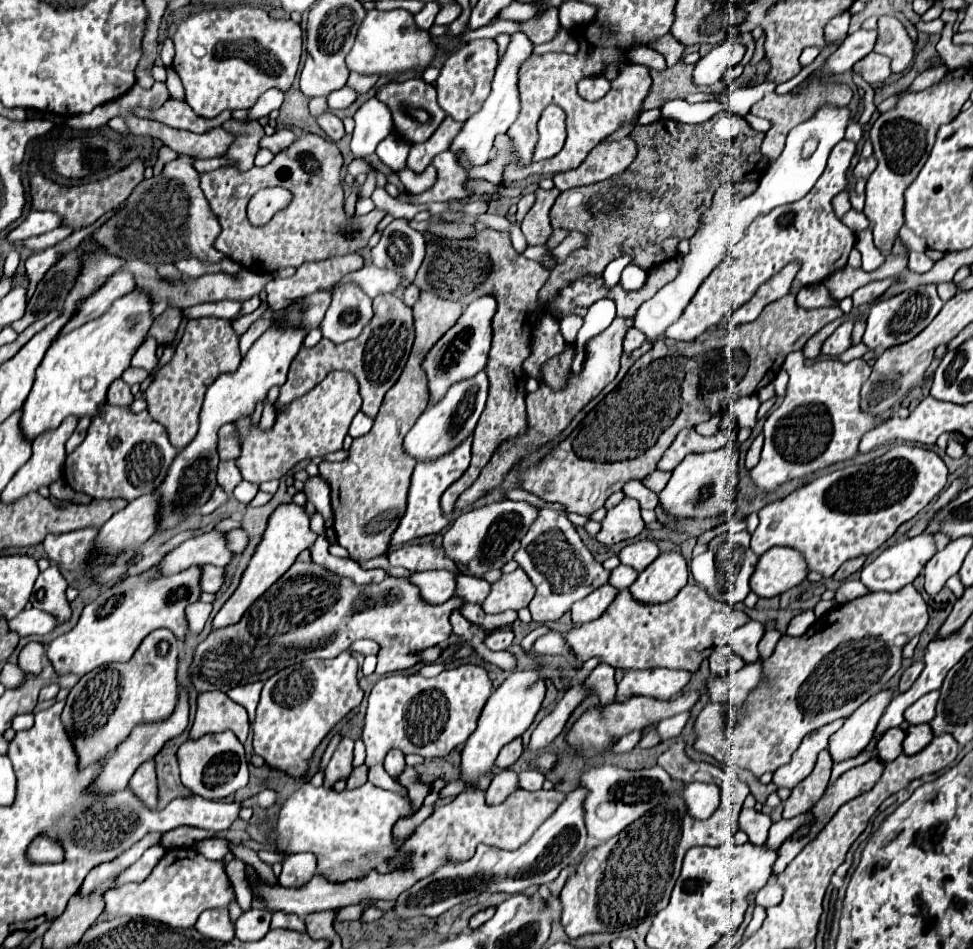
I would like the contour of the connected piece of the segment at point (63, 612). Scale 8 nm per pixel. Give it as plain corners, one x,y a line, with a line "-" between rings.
52,563
46,571
42,571
42,573
38,575
38,579
36,579
36,583
34,583
34,591
32,591
30,603
32,603
34,607
42,609
42,611
48,611
48,613
56,615
56,617
58,617
58,621
62,623
62,621
66,621
66,619
70,617
70,605
68,605
66,595
64,595
66,587
68,587
68,583
66,583
64,575
62,575
62,573
60,573
60,569

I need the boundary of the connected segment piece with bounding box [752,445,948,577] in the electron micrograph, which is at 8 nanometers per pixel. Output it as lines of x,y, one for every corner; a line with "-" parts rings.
896,445
886,455
870,463
850,465
828,475
816,477
808,485
786,495
784,499
764,505
758,511
760,523
752,533
752,551
764,553
774,545
786,545
804,555
810,571
818,571
824,577
832,577
844,561
860,555
870,555
884,541
888,541
904,521
912,519
942,491
942,487
946,485
946,477
948,467
938,453
916,445

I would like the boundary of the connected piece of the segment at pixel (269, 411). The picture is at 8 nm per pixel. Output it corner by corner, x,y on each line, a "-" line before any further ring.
266,399
263,401
263,412
259,422
259,428
264,428
263,430
269,430
275,422
275,409
273,404
268,403

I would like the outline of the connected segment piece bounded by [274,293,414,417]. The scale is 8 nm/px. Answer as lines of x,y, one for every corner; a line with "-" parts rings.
386,293
378,295
374,299
374,319
364,327
358,339
346,341
342,345
336,345
328,339
322,339
314,347
302,347
296,355
296,359
290,365
288,381
280,387
280,395
274,403
276,409
284,409
294,399
306,395
314,385
318,385
328,371
348,371
356,377
360,385
362,395
362,411
370,417
376,417
380,403
386,395
386,391
396,383
400,377
406,359
410,355
410,347
414,341
414,327
412,327
412,309
402,303
400,297

